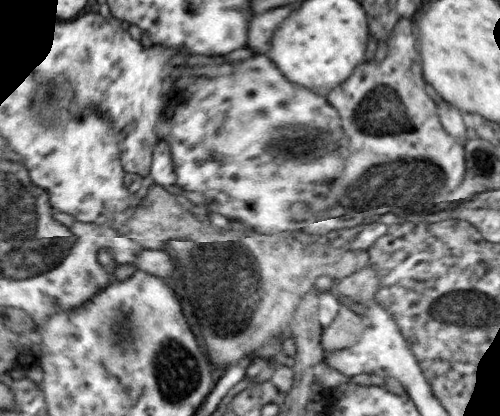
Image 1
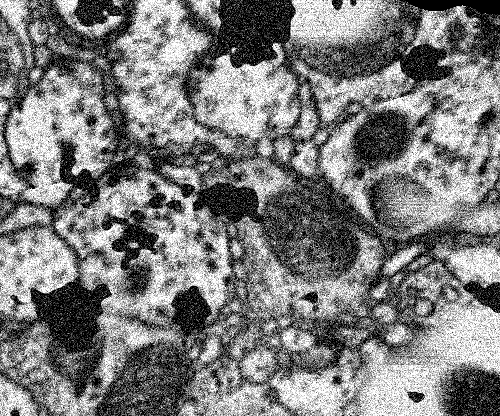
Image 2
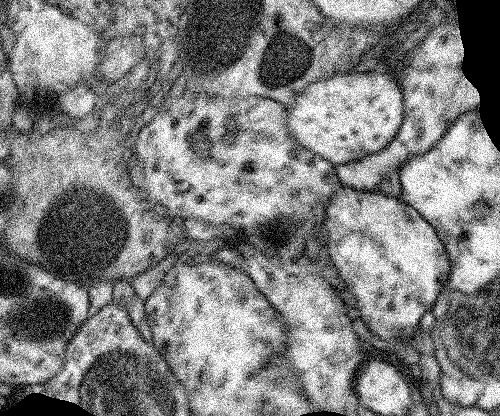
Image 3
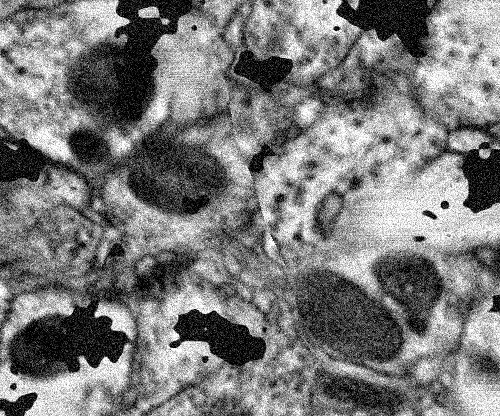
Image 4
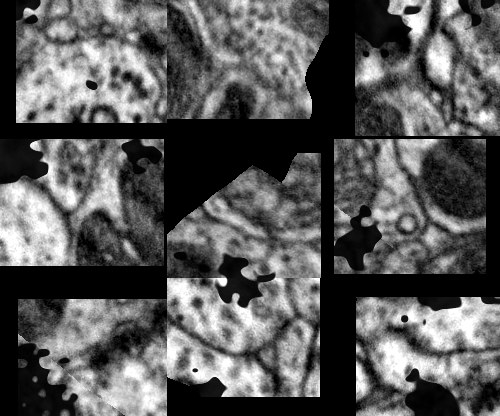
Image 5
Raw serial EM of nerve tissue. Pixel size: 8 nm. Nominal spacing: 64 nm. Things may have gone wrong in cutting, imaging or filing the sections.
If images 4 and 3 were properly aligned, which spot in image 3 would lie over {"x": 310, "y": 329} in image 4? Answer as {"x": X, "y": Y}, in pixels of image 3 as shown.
{"x": 192, "y": 8}

